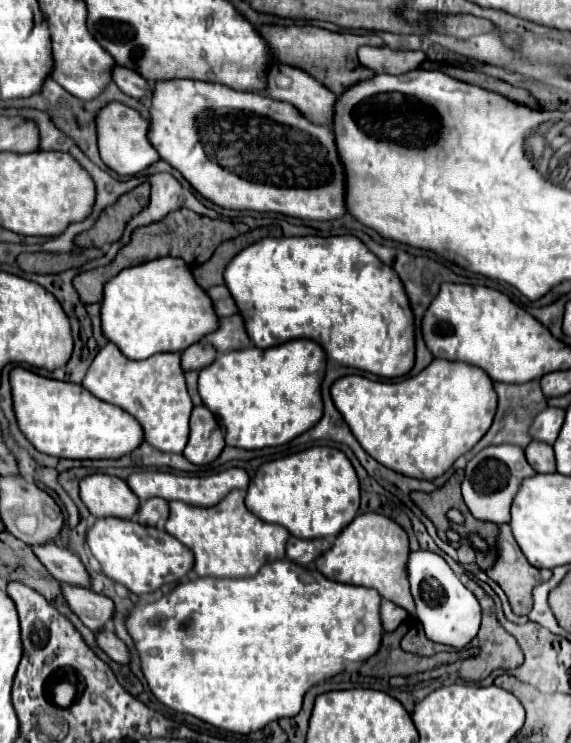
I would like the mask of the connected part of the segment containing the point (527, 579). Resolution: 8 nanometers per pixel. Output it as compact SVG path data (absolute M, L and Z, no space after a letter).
M500 525L496 551L496 563L486 571L486 575L502 587L516 615L528 615L532 609L532 589L542 581L540 569L526 561L512 537L510 525Z

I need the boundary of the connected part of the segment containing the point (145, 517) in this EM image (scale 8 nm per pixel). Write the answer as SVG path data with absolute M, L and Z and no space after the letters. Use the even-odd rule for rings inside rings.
M152 497L140 503L138 513L136 513L136 521L142 525L150 525L150 527L162 527L166 519L168 519L168 501L160 497Z

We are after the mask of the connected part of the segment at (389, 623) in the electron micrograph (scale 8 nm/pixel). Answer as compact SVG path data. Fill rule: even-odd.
M382 601L380 619L382 619L382 629L384 631L394 631L406 617L408 617L408 611L404 611L402 607L398 607L390 601Z

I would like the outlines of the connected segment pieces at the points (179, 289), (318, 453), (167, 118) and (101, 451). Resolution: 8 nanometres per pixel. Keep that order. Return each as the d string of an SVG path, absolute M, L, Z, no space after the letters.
M164 257L128 267L104 285L100 303L104 337L128 359L148 359L156 353L180 353L218 327L212 301L200 289L182 259Z
M310 447L258 467L248 485L246 507L262 521L286 527L294 537L338 535L360 507L360 483L348 457L334 447Z
M174 79L172 83L156 83L150 113L152 125L148 139L158 155L212 203L224 209L274 211L308 221L334 221L348 213L346 169L338 155L334 131L304 119L296 107L258 93L252 95L212 83Z
M14 367L10 389L18 429L40 453L66 459L118 459L142 443L142 427L132 415L96 399L82 385L46 379Z

